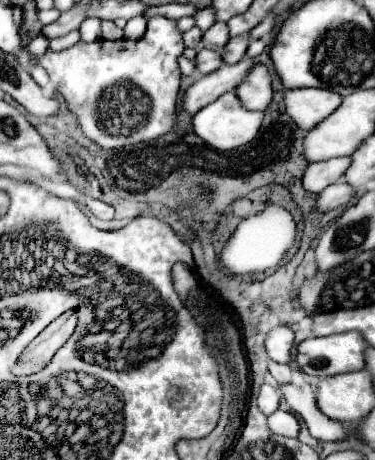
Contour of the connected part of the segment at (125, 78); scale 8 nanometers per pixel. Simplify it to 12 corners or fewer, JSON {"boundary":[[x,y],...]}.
{"boundary":[[175,20],[37,62],[101,148],[173,128]]}

